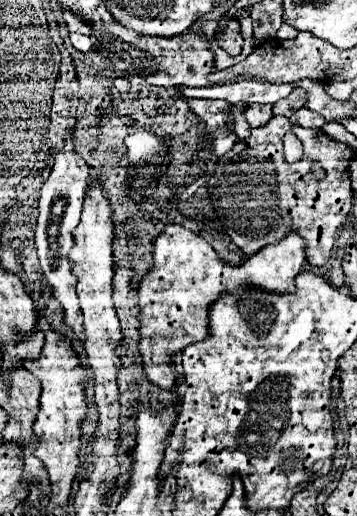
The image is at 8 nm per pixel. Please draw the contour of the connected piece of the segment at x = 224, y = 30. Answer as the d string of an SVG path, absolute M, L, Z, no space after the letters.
M222 17L216 31L216 41L228 55L240 55L244 41L240 35L240 23L234 17Z

